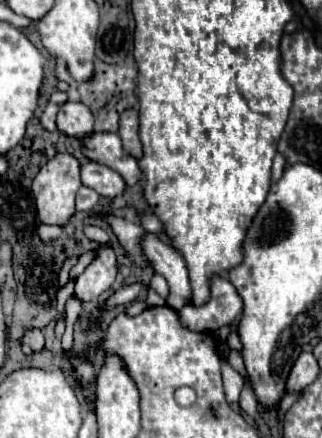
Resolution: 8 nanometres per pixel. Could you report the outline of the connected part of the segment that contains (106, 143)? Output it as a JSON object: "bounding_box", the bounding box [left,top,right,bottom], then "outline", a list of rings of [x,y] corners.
{"bounding_box":[81,132,143,186],"outline":[[[111,132],[93,134],[89,138],[83,138],[81,142],[83,142],[83,154],[89,160],[97,164],[105,164],[111,170],[117,170],[129,186],[137,184],[139,178],[143,176],[137,158],[133,158],[123,150],[119,134],[111,134]]]}

